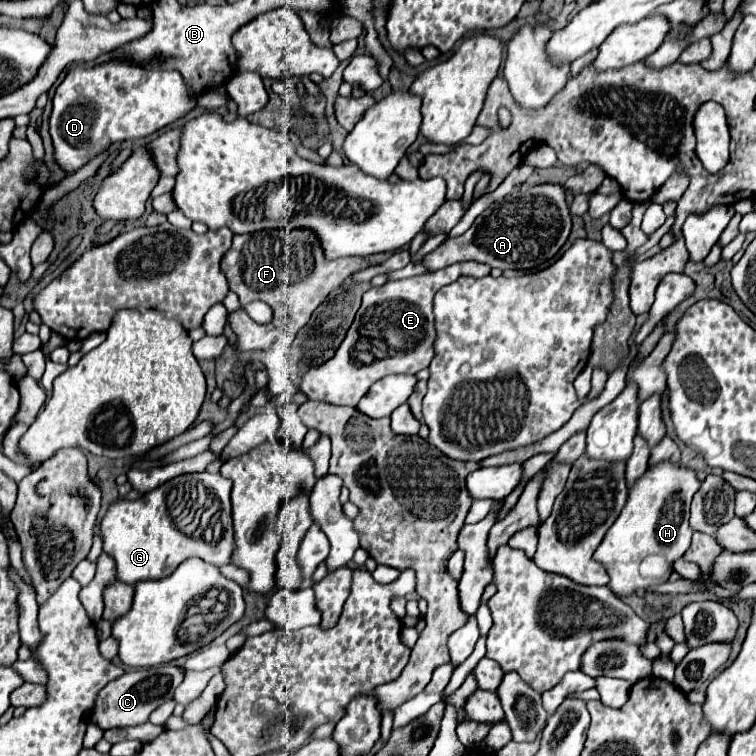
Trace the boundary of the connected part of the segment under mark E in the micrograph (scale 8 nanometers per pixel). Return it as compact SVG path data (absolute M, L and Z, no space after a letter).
M464 261L434 273L386 281L382 287L368 289L336 355L324 365L308 369L300 389L308 395L308 399L328 401L334 405L356 405L376 379L392 373L416 373L426 369L432 361L432 341L436 339L432 299L440 287L456 281L460 273L484 277L490 273L490 267L478 261Z

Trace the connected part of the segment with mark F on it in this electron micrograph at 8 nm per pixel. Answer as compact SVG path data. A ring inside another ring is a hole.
M262 229L256 233L244 233L244 235L234 235L232 249L224 255L222 259L222 271L230 283L230 289L240 297L240 309L228 315L228 323L232 331L236 333L236 347L240 351L254 351L254 349L270 349L275 341L283 339L283 343L291 342L297 333L308 323L310 315L316 311L316 307L338 287L346 281L356 271L368 269L370 263L364 257L346 257L346 259L326 259L324 249L320 245L320 239L314 235L310 229ZM254 299L260 299L268 303L274 311L274 319L268 325L260 325L252 321L246 313L246 305L252 303Z

